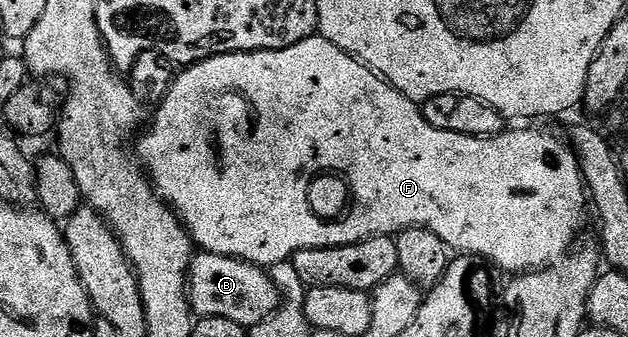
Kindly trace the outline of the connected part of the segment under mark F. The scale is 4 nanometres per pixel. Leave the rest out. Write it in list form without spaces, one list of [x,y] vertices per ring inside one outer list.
[[[321,35],[304,39],[287,49],[225,53],[197,61],[175,76],[157,109],[150,130],[141,134],[142,142],[137,153],[141,164],[148,170],[155,193],[174,210],[190,233],[190,240],[201,252],[239,257],[250,265],[271,267],[281,261],[289,262],[295,253],[305,249],[335,249],[341,245],[355,245],[367,237],[389,237],[405,229],[427,229],[432,235],[444,239],[444,243],[459,254],[481,257],[495,270],[521,275],[545,269],[571,252],[574,236],[582,229],[586,205],[588,209],[588,185],[586,189],[582,182],[584,174],[577,152],[569,149],[556,134],[546,129],[514,129],[495,137],[469,137],[456,135],[456,131],[440,131],[424,119],[419,102],[405,97],[399,89],[393,89],[383,77],[377,77],[369,67]]]

